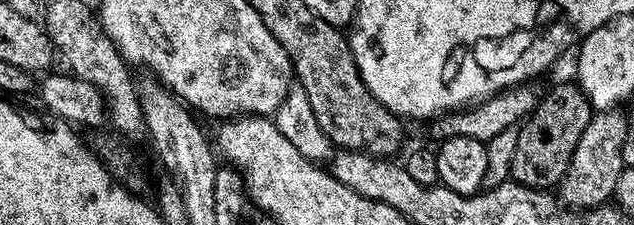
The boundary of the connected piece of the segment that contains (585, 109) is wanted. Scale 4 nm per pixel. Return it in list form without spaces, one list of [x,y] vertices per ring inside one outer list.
[[[576,83],[557,84],[545,97],[542,95],[536,108],[519,127],[512,179],[529,188],[556,189],[569,169],[575,146],[579,146],[579,138],[583,138],[583,130],[587,130],[594,115],[595,109]]]

